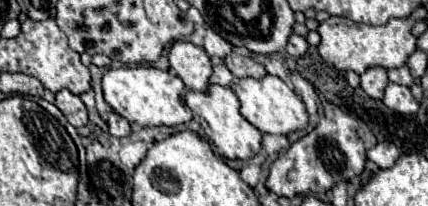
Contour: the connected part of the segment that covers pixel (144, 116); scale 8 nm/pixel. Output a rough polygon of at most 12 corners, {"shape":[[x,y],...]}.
{"shape":[[156,67],[108,69],[104,101],[142,127],[192,119],[184,83]]}

